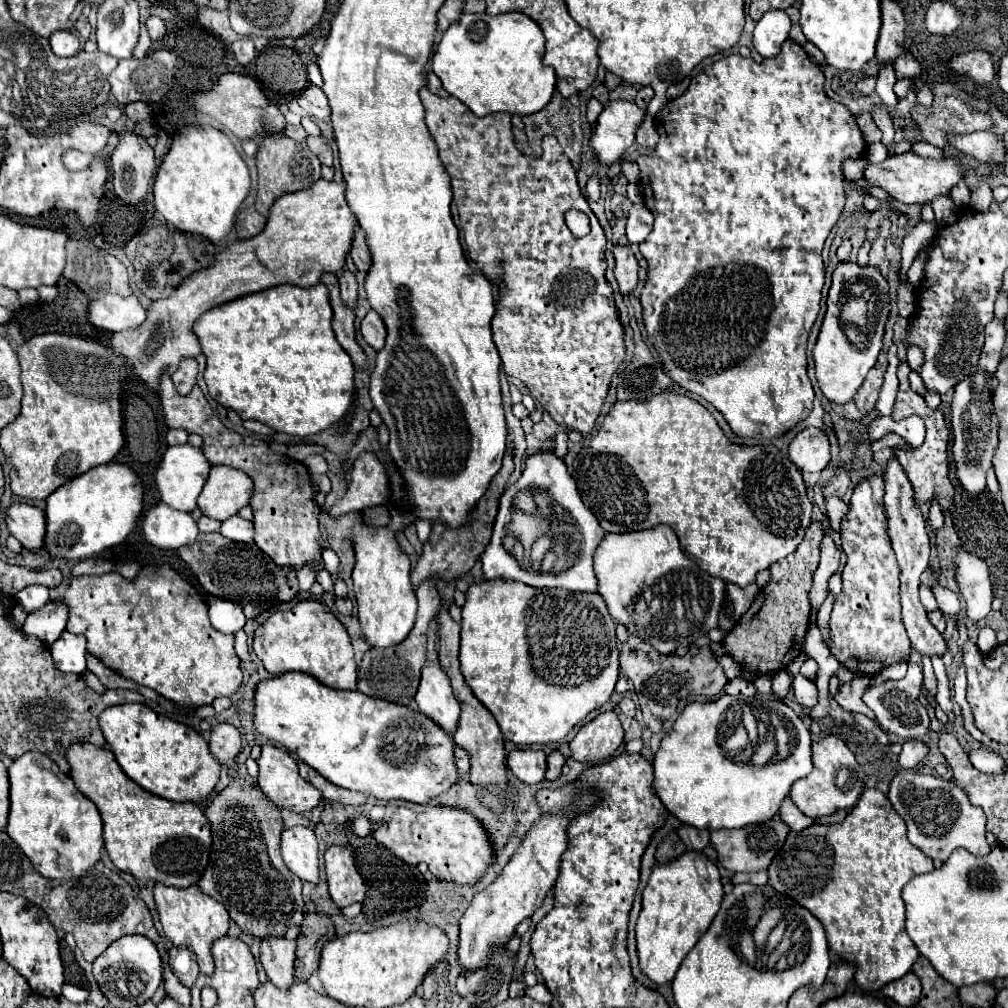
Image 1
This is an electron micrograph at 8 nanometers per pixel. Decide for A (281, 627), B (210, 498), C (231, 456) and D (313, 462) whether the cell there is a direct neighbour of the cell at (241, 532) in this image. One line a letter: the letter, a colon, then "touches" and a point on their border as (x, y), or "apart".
A: apart
B: touches (229, 517)
C: touches (253, 531)
D: apart

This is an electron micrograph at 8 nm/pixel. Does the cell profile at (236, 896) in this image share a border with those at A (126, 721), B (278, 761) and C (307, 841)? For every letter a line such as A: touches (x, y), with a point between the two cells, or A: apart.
A: touches (210, 797)
B: touches (267, 796)
C: touches (285, 862)

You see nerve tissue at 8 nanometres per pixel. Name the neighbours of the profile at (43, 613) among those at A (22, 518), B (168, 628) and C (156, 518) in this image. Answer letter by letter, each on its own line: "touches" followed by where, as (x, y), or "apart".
A: apart
B: touches (68, 612)
C: apart

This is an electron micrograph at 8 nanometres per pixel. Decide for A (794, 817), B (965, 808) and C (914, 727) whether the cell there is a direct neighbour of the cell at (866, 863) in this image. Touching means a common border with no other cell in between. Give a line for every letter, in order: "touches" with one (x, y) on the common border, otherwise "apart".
A: touches (803, 829)
B: touches (906, 829)
C: apart

